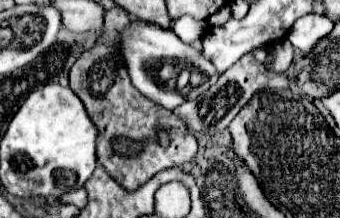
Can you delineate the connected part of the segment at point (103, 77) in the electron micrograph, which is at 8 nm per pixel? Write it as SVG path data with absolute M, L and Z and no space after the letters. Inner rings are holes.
M95 45L93 49L83 51L71 67L69 83L97 127L97 163L125 189L133 191L155 173L195 159L197 139L193 133L173 111L153 103L131 85L117 47ZM159 129L165 129L171 135L171 145L167 149L157 141Z

